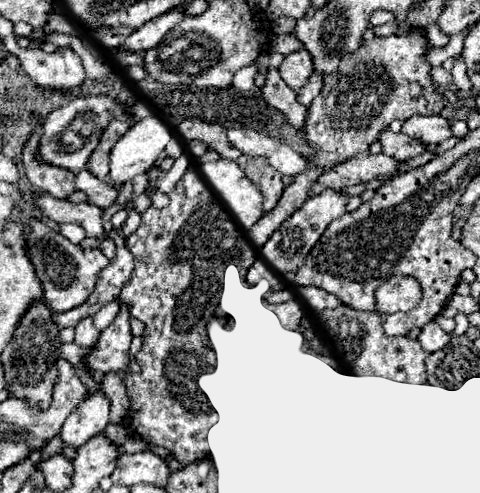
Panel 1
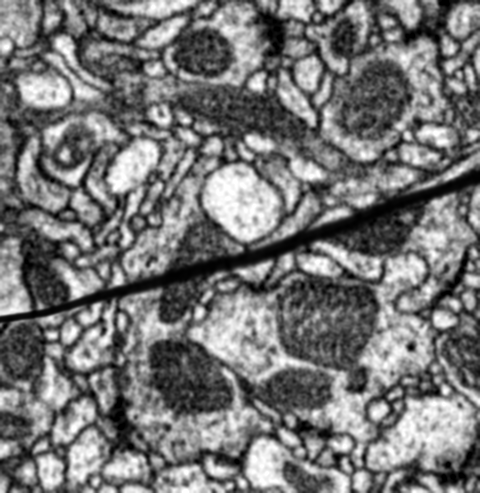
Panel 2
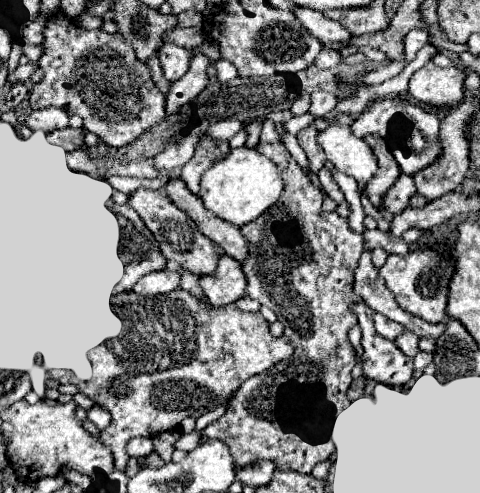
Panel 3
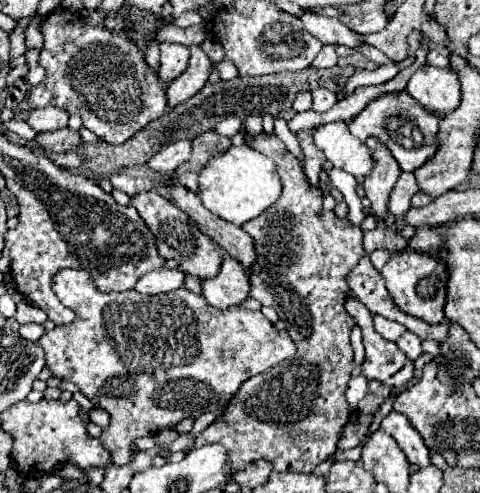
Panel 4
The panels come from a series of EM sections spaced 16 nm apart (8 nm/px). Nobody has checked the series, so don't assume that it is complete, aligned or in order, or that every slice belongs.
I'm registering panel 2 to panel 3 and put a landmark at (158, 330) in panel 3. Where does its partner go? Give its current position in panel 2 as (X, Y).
(317, 315)

